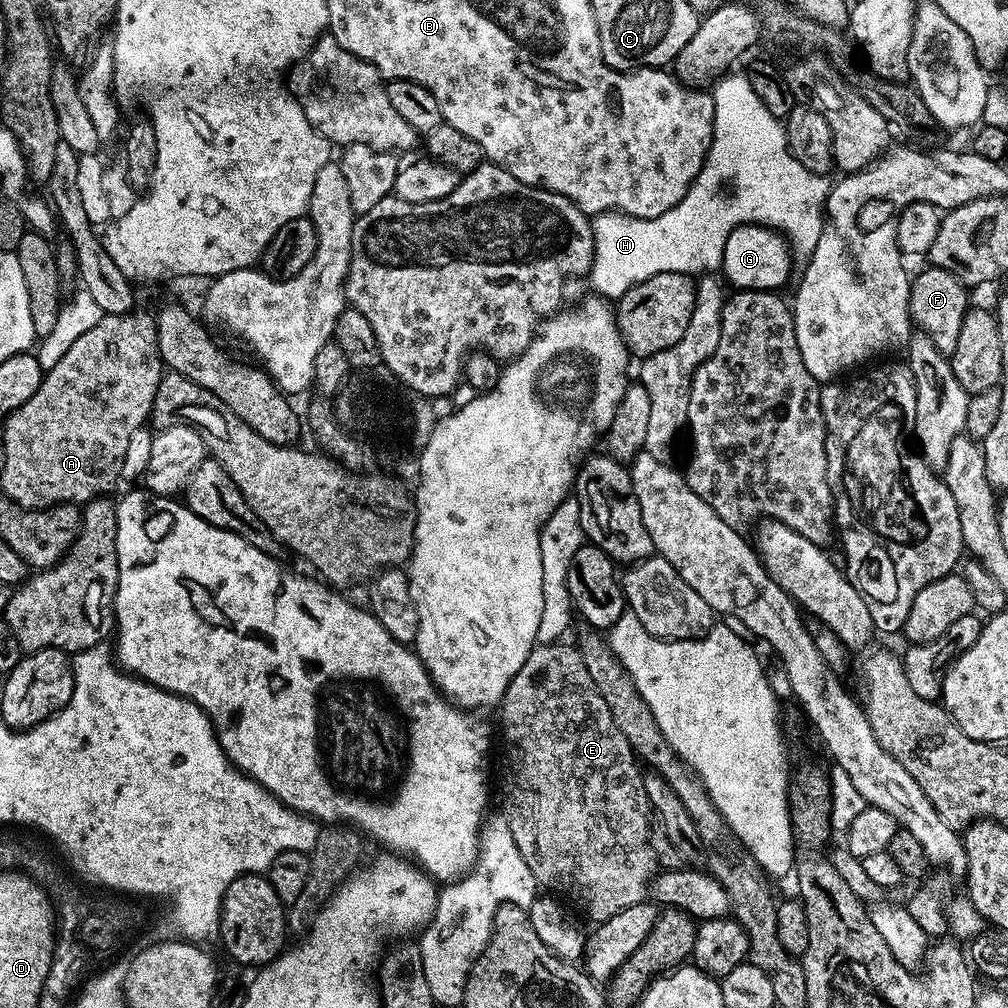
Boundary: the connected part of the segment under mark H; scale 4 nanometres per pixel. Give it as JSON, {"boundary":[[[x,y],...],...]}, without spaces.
{"boundary":[[[728,74],[717,80],[711,89],[712,101],[714,102],[714,111],[712,111],[712,147],[709,148],[708,156],[704,159],[702,170],[697,174],[696,180],[692,183],[691,188],[688,189],[688,193],[682,198],[682,202],[678,206],[666,210],[666,214],[662,214],[658,218],[634,218],[633,216],[626,215],[624,212],[615,211],[602,212],[592,220],[594,258],[592,259],[590,281],[592,280],[591,291],[595,295],[609,302],[616,302],[619,301],[621,296],[626,294],[626,290],[630,290],[634,286],[646,282],[646,278],[654,278],[654,274],[666,274],[667,272],[682,272],[685,274],[715,273],[724,262],[726,238],[730,238],[732,231],[743,224],[761,224],[764,228],[776,229],[777,232],[787,237],[789,241],[800,240],[800,254],[811,254],[815,249],[815,244],[822,235],[826,217],[825,204],[828,201],[828,193],[830,191],[829,177],[819,172],[810,171],[798,158],[794,158],[794,154],[788,148],[788,139],[784,133],[784,124],[781,117],[770,114],[770,110],[766,110],[762,98],[758,98],[758,94],[752,89],[752,81],[747,75],[732,75]]]}

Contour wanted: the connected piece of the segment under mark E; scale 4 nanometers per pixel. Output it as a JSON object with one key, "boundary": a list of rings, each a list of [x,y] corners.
{"boundary":[[[537,643],[526,658],[526,662],[522,662],[522,670],[514,674],[503,700],[498,705],[500,728],[504,731],[505,742],[508,743],[508,789],[504,792],[502,815],[510,826],[510,834],[514,834],[514,846],[518,846],[518,854],[522,854],[526,866],[530,866],[530,874],[534,874],[537,885],[549,893],[559,894],[565,901],[573,900],[574,903],[581,904],[592,922],[599,922],[614,918],[614,914],[622,914],[622,910],[635,904],[643,904],[649,899],[650,885],[658,872],[652,849],[654,813],[652,803],[646,798],[644,772],[638,763],[636,753],[632,751],[630,742],[626,742],[626,734],[622,734],[622,730],[614,726],[610,706],[606,706],[606,698],[598,694],[598,686],[594,686],[594,678],[590,678],[590,670],[586,670],[586,662],[582,662],[579,647],[572,645],[571,648],[564,643]]]}

